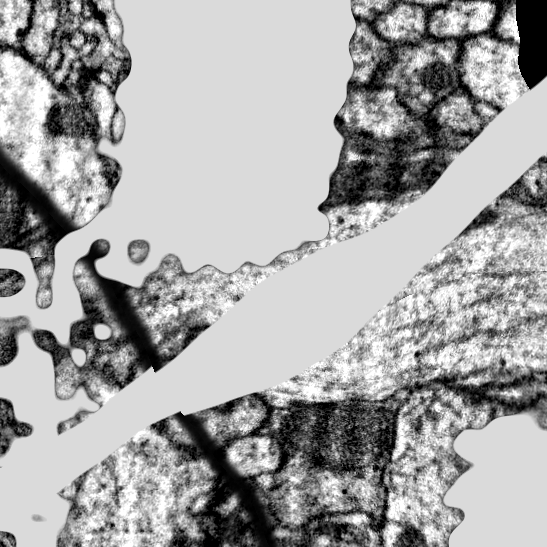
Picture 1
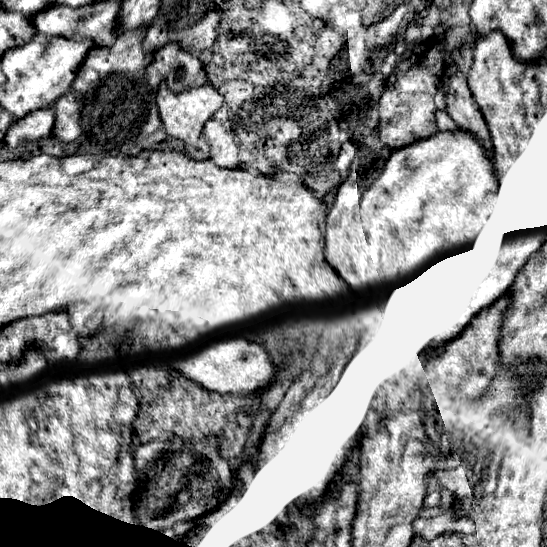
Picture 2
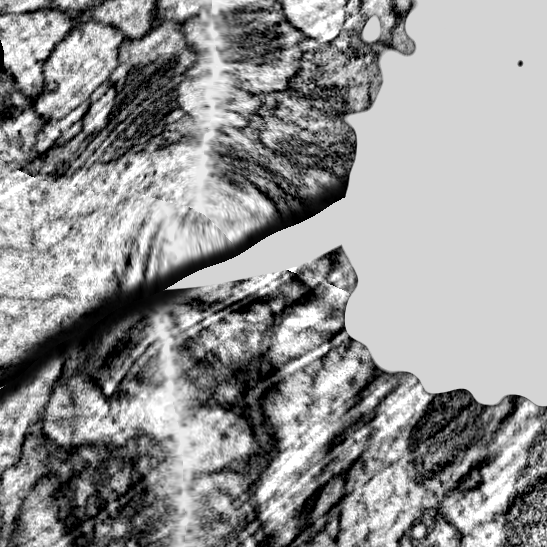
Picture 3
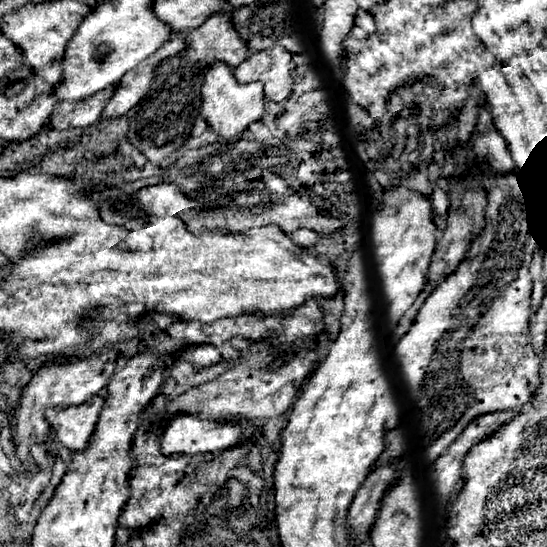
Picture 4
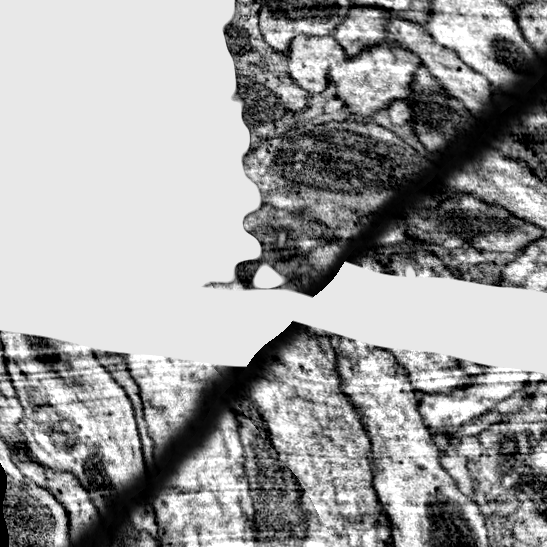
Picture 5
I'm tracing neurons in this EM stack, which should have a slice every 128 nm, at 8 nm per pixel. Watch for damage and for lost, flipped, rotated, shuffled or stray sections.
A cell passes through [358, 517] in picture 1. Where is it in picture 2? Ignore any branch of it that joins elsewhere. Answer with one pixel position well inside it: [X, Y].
[245, 475]

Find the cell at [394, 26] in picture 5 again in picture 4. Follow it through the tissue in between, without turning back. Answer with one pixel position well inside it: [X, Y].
[129, 90]

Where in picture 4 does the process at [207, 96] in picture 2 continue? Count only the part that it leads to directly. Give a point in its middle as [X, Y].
[232, 109]

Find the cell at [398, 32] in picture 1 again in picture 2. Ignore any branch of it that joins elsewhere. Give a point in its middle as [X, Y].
[144, 6]

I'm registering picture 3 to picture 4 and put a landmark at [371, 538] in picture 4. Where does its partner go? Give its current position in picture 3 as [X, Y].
[345, 544]

